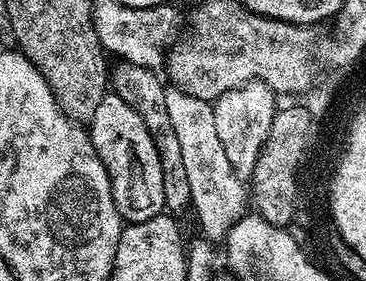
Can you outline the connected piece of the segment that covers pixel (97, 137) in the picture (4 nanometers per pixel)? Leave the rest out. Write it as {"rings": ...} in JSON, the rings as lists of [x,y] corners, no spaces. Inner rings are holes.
{"rings":[[[107,92],[91,116],[88,129],[92,148],[96,148],[96,156],[100,156],[108,172],[108,180],[112,184],[112,200],[116,200],[116,208],[123,223],[152,220],[152,216],[163,213],[166,210],[164,172],[160,172],[160,156],[156,152],[156,144],[152,144],[152,136],[148,136],[148,128],[144,128],[144,120],[140,120],[138,113],[130,105],[124,104],[120,96]]]}

